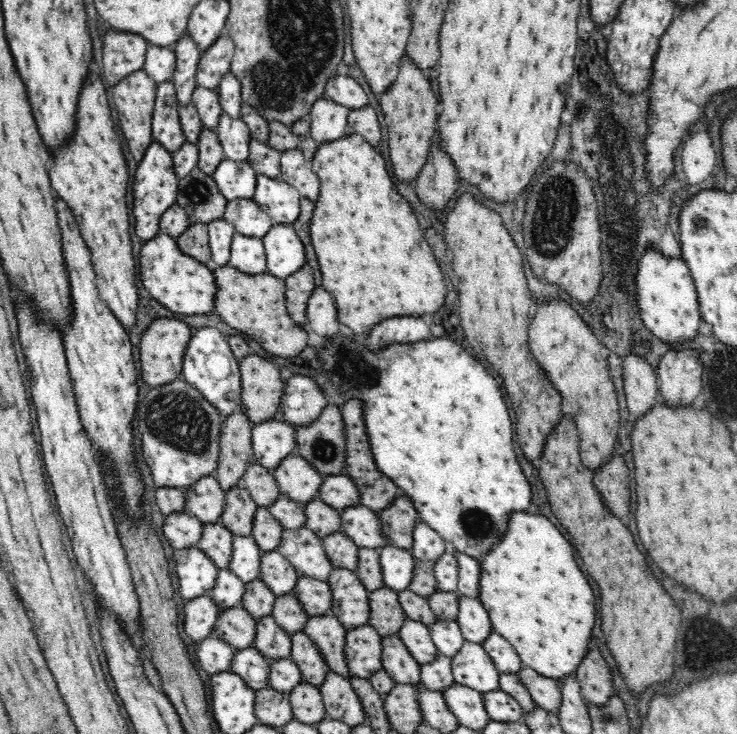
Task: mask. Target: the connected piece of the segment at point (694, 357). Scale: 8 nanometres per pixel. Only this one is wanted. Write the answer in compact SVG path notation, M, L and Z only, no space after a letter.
M694 348L686 350L670 350L660 358L659 367L656 370L657 382L660 385L660 400L664 398L670 406L688 406L694 400L701 400L700 380L702 380L702 360L700 354Z

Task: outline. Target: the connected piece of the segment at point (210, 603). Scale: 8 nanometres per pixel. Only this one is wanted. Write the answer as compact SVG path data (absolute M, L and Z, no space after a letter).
M196 596L185 601L184 630L195 642L214 636L214 624L222 610L210 596Z

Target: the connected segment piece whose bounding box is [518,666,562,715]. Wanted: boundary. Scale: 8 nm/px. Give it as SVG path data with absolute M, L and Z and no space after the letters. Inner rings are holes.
M522 666L518 672L521 683L528 689L535 705L554 715L558 715L562 705L562 691L553 678L542 676L539 672Z

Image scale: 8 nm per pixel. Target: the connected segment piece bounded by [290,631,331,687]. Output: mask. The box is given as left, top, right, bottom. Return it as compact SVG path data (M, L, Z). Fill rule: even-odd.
M303 631L292 633L291 640L290 658L298 665L303 682L319 687L331 671L324 657L320 655L314 641Z

